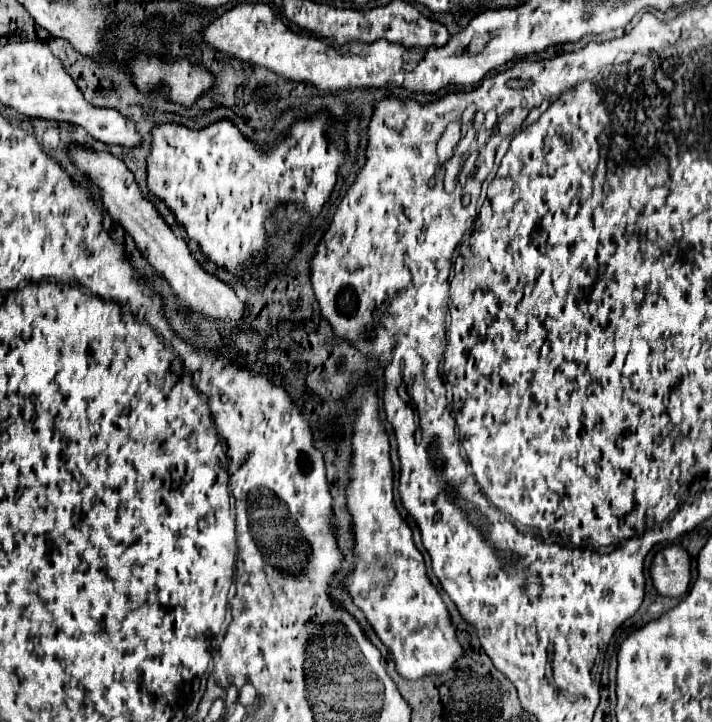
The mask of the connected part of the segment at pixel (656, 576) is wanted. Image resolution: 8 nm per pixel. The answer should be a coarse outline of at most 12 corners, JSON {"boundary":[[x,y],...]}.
{"boundary":[[680,544],[664,546],[652,562],[660,594],[682,596],[692,558]]}

